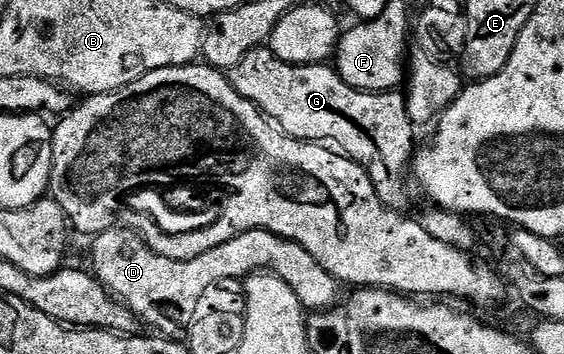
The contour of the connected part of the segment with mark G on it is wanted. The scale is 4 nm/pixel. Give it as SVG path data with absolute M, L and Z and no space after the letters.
M266 45L254 47L247 55L240 57L238 64L230 68L228 78L236 93L240 93L240 97L255 103L262 114L277 124L287 135L311 143L333 145L347 159L355 159L368 173L380 201L384 201L387 207L405 208L406 198L410 195L409 189L406 188L408 168L416 150L416 142L414 143L416 127L410 121L405 94L397 90L357 91L339 77L333 66L320 63L285 63L277 59Z

